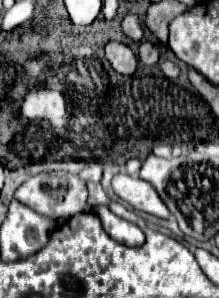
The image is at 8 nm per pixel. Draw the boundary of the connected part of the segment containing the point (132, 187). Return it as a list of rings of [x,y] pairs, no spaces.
[[[118,173],[112,179],[112,187],[114,187],[114,193],[122,201],[130,203],[136,211],[144,211],[144,213],[150,213],[160,219],[170,217],[168,207],[162,203],[162,199],[158,197],[158,193],[154,191],[154,187],[150,183],[138,179],[138,177],[130,177],[126,173]]]

